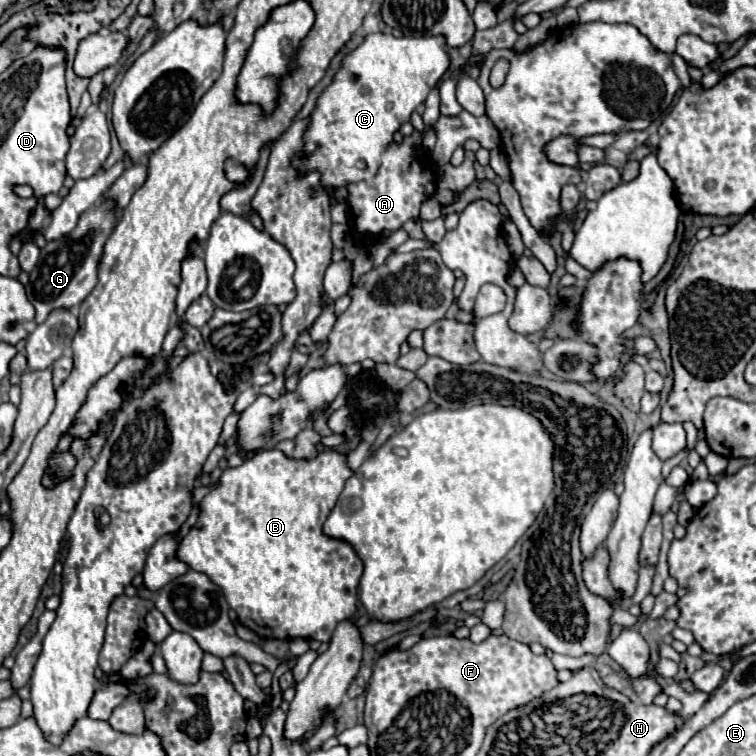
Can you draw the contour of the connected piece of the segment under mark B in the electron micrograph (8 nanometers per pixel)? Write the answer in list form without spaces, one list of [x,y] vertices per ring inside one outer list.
[[[280,450],[256,452],[240,466],[222,470],[216,488],[200,502],[196,526],[178,542],[176,558],[220,586],[228,606],[238,614],[238,620],[258,638],[330,642],[336,624],[356,614],[358,580],[364,570],[348,542],[322,534],[322,524],[350,476],[352,470],[346,464],[346,456],[336,450],[318,450],[310,460],[288,458]]]

